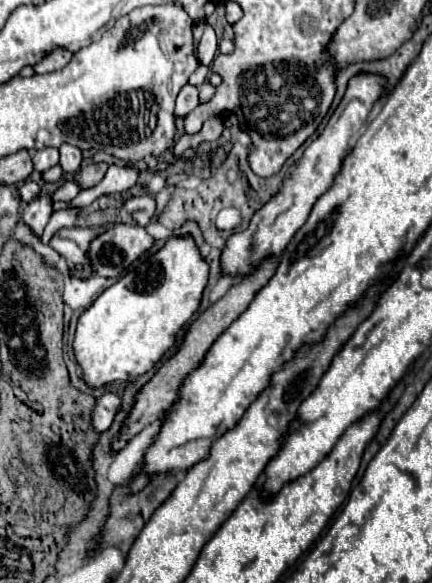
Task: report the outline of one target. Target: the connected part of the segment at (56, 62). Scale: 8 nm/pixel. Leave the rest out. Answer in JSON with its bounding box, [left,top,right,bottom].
[33,49,73,73]

